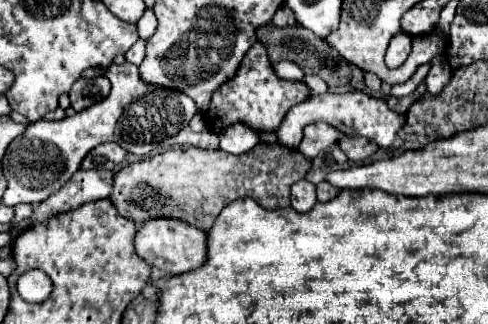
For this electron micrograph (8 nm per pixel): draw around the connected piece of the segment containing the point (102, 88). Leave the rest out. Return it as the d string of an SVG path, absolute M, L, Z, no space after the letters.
M104 75L94 79L78 79L70 91L72 109L82 111L94 105L96 101L102 101L104 97L108 97L108 93L110 93L110 81Z

